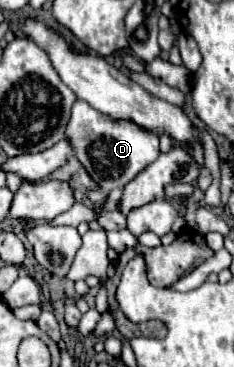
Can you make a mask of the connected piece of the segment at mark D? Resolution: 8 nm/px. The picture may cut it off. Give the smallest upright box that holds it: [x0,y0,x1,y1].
[66,100,160,192]

